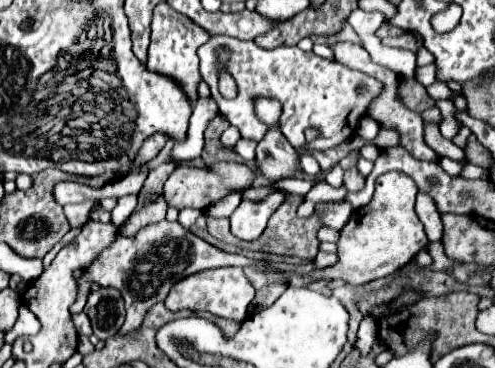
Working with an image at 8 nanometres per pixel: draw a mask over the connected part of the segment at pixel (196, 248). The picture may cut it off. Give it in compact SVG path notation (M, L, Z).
M163 220L157 224L149 224L141 228L135 236L123 236L121 232L117 232L115 240L105 250L101 250L99 256L83 270L81 278L77 280L77 300L69 310L71 314L77 314L83 310L91 284L117 288L125 300L125 310L127 310L127 318L119 334L129 334L141 326L145 312L153 304L165 300L173 284L177 284L189 274L209 270L209 268L223 268L223 266L259 266L261 268L263 264L249 260L241 254L229 254L211 246L209 242L185 230L179 222Z

